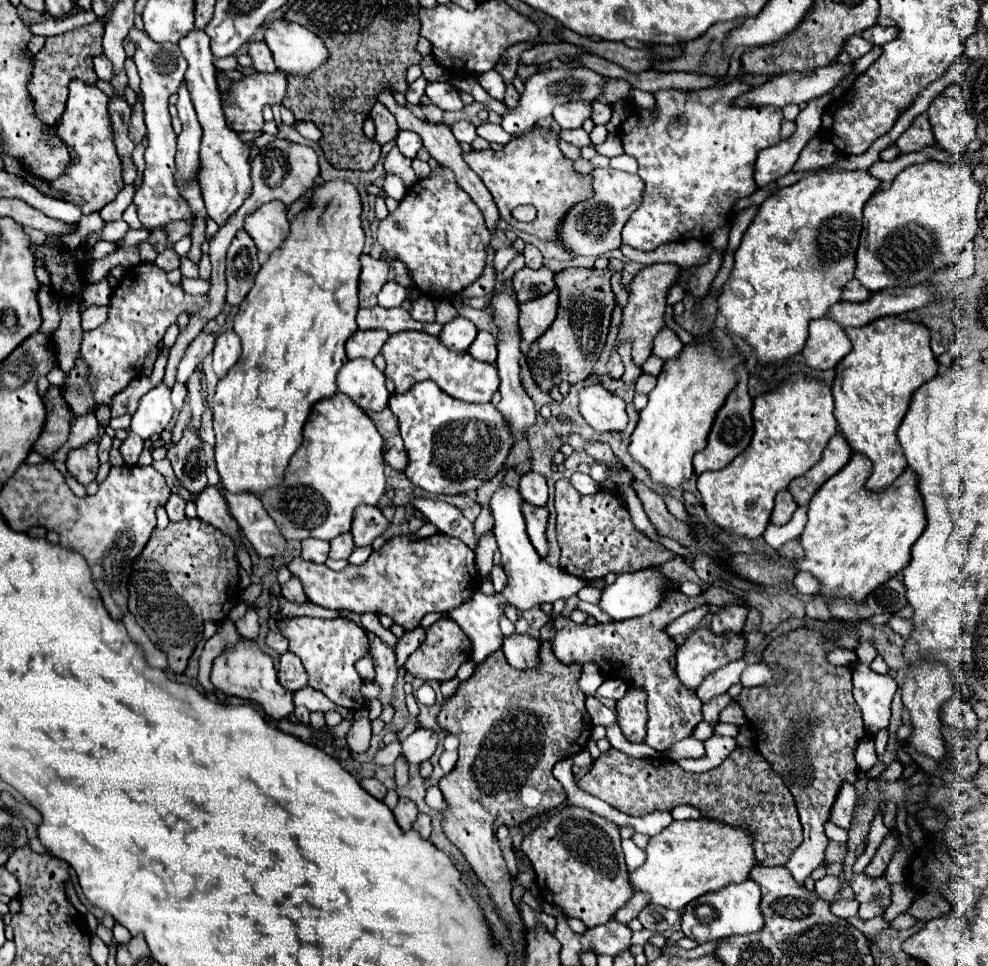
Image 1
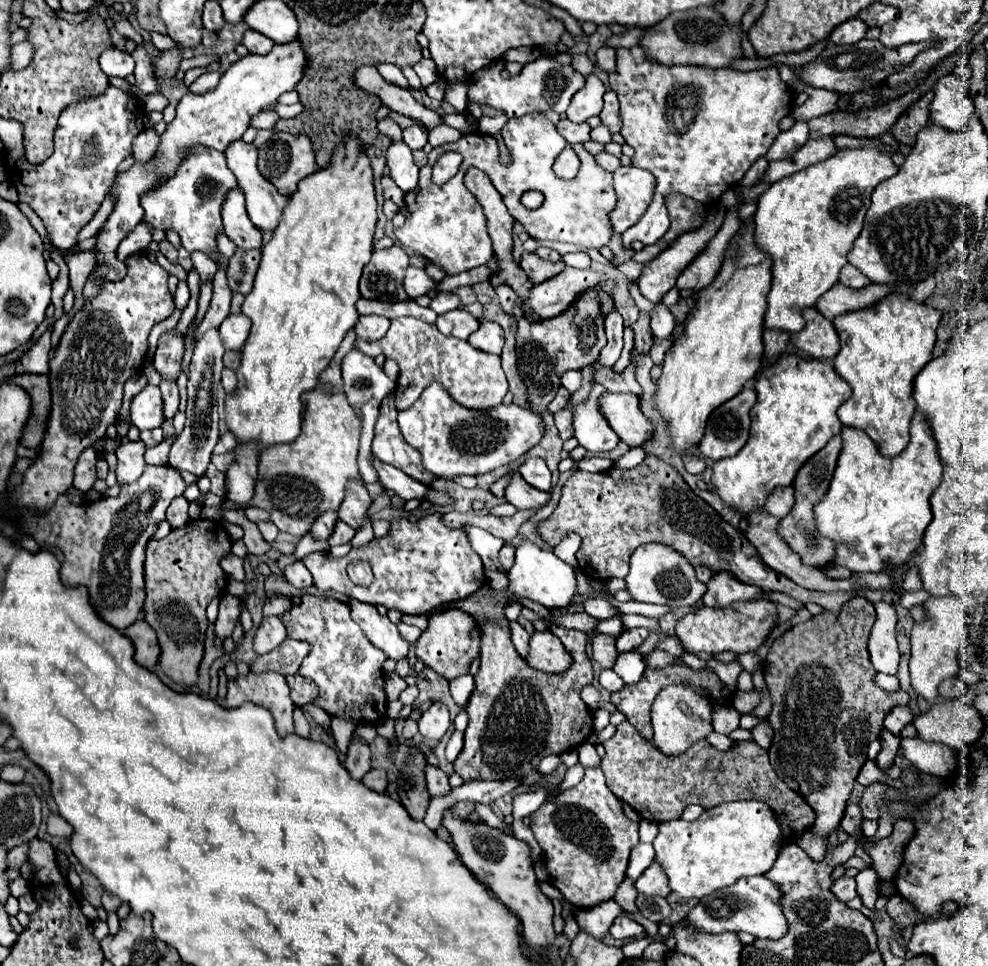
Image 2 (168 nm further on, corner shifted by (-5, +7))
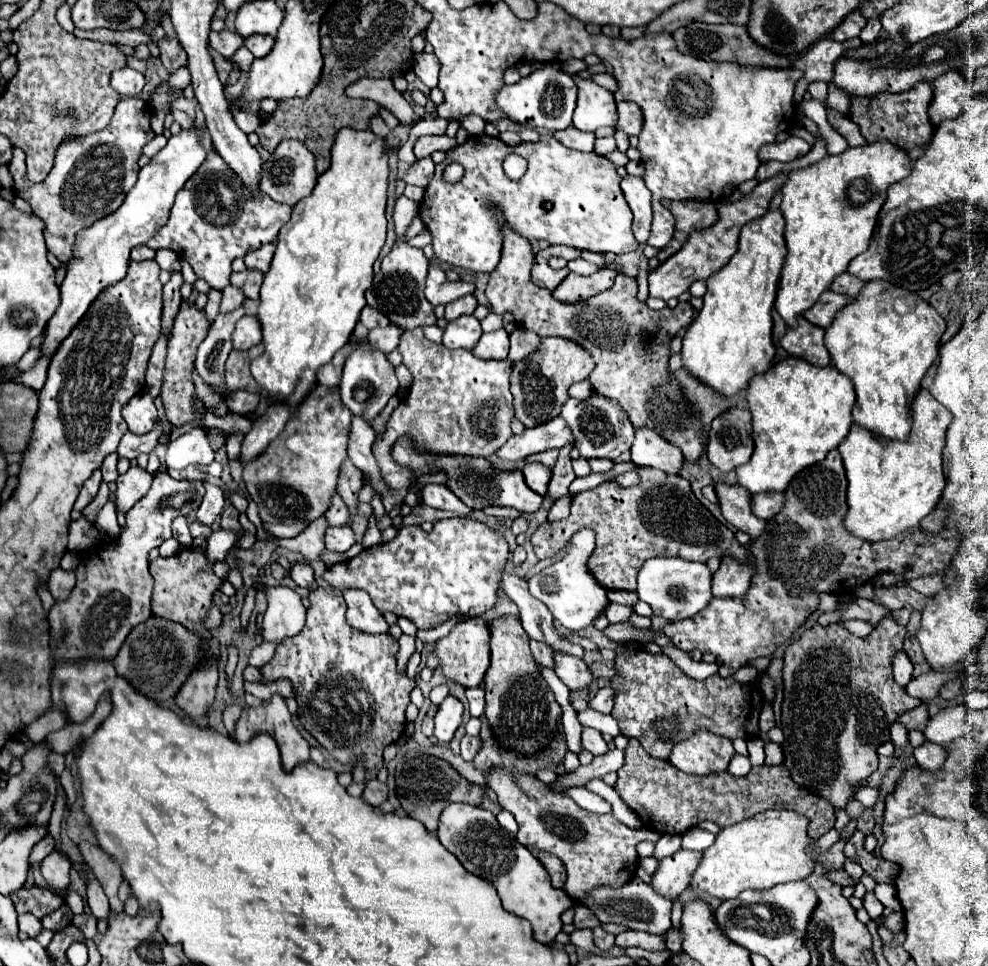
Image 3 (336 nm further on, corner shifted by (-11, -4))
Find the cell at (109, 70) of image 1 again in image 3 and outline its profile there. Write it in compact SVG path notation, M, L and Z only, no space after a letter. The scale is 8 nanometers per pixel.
M122 68L122 70L116 70L114 74L112 74L112 86L114 86L114 90L118 92L118 94L122 94L122 96L126 96L126 98L134 98L134 96L138 96L140 92L142 92L142 88L144 88L144 74L140 74L140 72L136 72L136 70L132 70L132 68Z

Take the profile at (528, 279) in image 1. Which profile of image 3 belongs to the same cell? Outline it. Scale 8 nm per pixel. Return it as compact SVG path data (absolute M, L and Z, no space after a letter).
M540 250L536 254L536 264L532 268L532 282L540 288L548 288L548 290L554 290L566 276L568 276L568 268L562 268L562 270L552 270L548 266L548 256L550 256L550 250Z

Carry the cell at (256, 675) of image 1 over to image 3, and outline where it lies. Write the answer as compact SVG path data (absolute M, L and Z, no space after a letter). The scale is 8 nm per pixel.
M276 694L276 696L272 696L272 698L268 700L266 706L262 706L262 708L246 708L246 710L242 712L242 716L240 716L238 724L236 724L236 736L234 736L234 738L236 738L238 742L250 742L250 740L252 740L254 736L258 736L258 734L270 734L270 736L276 740L276 744L278 744L278 748L280 748L280 754L282 754L282 768L284 768L286 772L290 772L294 766L310 760L310 746L308 746L308 742L298 734L298 730L294 728L292 716L290 716L290 712L288 712L286 702L284 702L282 696Z

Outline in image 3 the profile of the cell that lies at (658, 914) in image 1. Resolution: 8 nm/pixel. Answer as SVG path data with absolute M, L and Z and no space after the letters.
M638 876L622 884L622 888L610 888L610 886L594 888L594 892L590 892L590 896L586 896L586 900L582 900L580 904L590 908L602 924L614 922L630 930L644 930L650 934L664 934L672 926L670 922L672 902L666 900L664 896L658 896L658 892L654 892L654 888L650 888L650 884L642 882Z

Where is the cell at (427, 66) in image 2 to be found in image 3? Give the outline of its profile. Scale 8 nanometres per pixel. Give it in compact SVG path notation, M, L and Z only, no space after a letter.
M420 52L414 56L414 74L428 86L434 88L438 84L438 72L440 72L440 60L434 54Z

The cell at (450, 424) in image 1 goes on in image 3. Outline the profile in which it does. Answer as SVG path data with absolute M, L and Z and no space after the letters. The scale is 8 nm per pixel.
M556 416L554 420L550 420L546 424L524 430L522 436L512 436L496 454L504 460L516 462L516 460L524 460L530 454L544 452L550 448L560 450L572 442L574 442L574 436L572 436L566 420Z

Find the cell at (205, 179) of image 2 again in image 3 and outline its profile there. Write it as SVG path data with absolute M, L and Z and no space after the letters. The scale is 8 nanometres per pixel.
M210 152L202 164L202 178L188 180L186 194L176 196L168 222L156 232L148 246L154 250L174 250L194 268L198 278L222 290L230 284L232 260L244 258L246 252L274 242L280 228L290 220L290 212L290 206L278 204L266 194L254 196L254 192L234 176L230 166L216 152Z

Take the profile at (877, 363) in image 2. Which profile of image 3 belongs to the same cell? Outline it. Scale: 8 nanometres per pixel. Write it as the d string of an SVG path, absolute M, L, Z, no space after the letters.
M870 280L862 286L862 292L850 304L846 304L842 312L838 312L830 328L826 328L824 336L832 364L854 382L856 406L852 410L852 416L856 424L884 438L908 438L912 426L912 414L908 408L912 406L912 396L918 392L926 370L938 358L938 342L944 330L946 322L942 320L942 316L926 300L922 300L918 293L892 286L884 280Z

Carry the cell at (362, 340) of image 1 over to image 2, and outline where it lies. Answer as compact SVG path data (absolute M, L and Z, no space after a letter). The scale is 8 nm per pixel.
M368 315L368 317L360 317L354 331L356 331L356 339L364 339L364 341L378 341L386 335L390 327L390 319L386 317L378 317L378 315Z

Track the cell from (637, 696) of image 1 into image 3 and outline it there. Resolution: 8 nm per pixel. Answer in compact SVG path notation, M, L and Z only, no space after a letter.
M618 650L614 660L614 670L616 670L616 676L610 680L610 686L614 688L612 718L618 722L620 734L624 734L626 738L636 738L644 746L644 750L654 758L668 760L674 744L678 744L678 740L688 740L698 730L706 730L728 740L758 738L758 718L764 706L764 698L762 698L760 686L754 682L738 684L734 676L722 678L718 674L706 680L694 680L694 678L688 678L668 656L650 654L644 650L630 650L630 652Z

